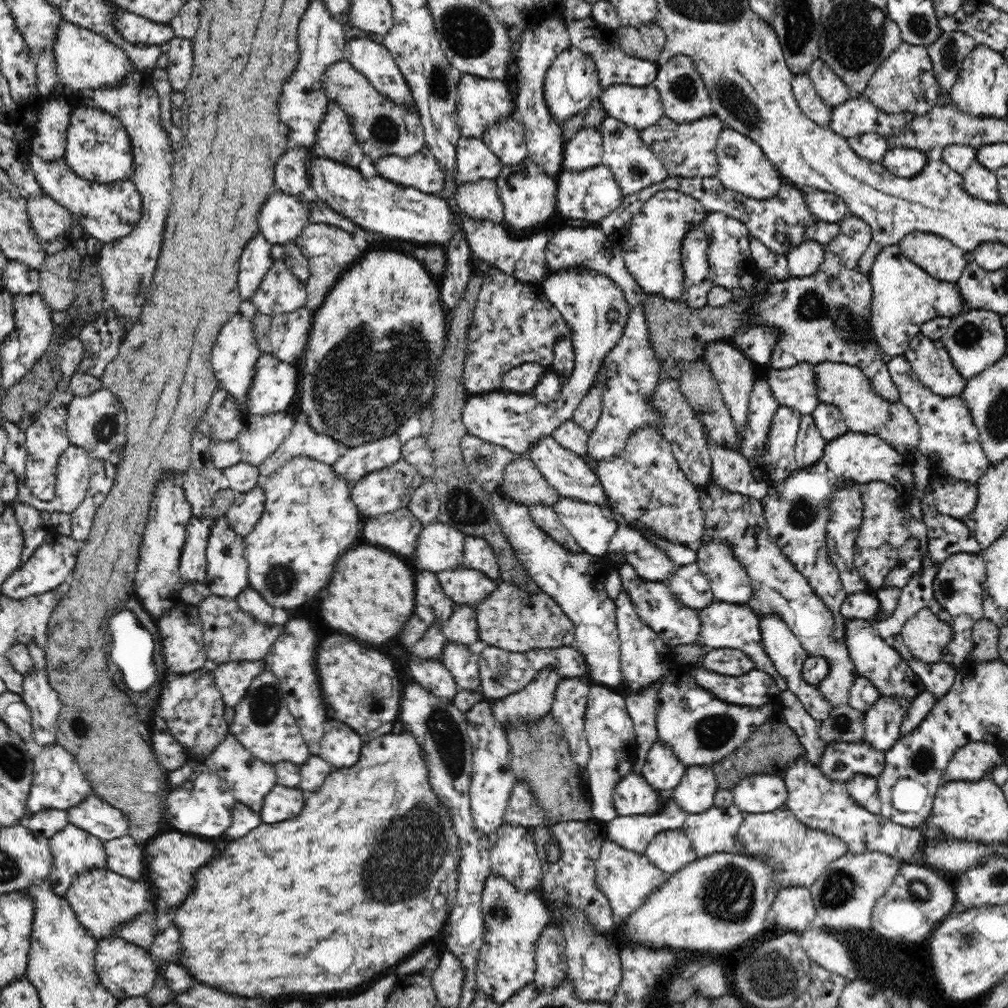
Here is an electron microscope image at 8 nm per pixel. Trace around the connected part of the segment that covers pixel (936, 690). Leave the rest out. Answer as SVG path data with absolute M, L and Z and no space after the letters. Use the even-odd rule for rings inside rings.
M897 634L893 639L889 640L891 645L910 663L912 671L920 677L920 681L924 682L925 690L930 691L932 696L940 700L942 696L946 696L950 692L950 688L954 686L957 674L956 667L944 661L936 662L934 664L926 664L920 662L917 658L913 658L904 644L904 637Z

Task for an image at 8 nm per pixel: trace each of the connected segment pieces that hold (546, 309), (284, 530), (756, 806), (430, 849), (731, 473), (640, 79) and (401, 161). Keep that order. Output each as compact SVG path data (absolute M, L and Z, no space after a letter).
M496 270L492 276L484 274L466 344L463 369L466 390L473 394L499 390L502 376L525 363L535 363L549 369L554 360L554 344L560 338L570 339L570 334L572 334L570 325L548 301L545 293L539 290L538 284L522 283L506 275L502 270Z
M295 456L273 472L264 485L265 510L254 530L245 536L245 557L248 561L248 581L272 607L294 610L314 596L334 572L338 556L361 536L365 520L350 498L351 485L340 479L331 464L310 457Z
M752 774L733 787L733 804L745 814L772 812L785 806L786 788L780 775Z
M406 729L400 734L386 734L364 744L360 754L362 756L358 756L354 768L342 768L326 778L322 788L306 800L306 808L302 810L300 816L296 816L294 820L284 820L278 824L262 824L254 828L254 832L248 832L246 836L228 842L228 846L218 858L214 858L210 864L198 870L198 876L194 876L196 880L194 890L178 906L174 914L174 924L180 930L180 944L182 944L180 966L186 968L198 982L214 986L226 994L246 996L246 998L254 996L274 998L280 994L296 994L296 992L322 994L334 990L350 990L358 986L358 982L366 982L390 970L392 966L400 964L412 952L417 952L431 943L434 936L444 928L457 895L460 840L456 836L448 809L430 786L429 769L422 746Z
M716 442L708 443L711 452L710 481L718 483L722 491L737 492L761 501L769 492L772 480L766 474L756 478L748 459L733 448L725 448Z
M586 18L586 20L565 19L565 22L570 36L570 44L590 55L596 63L599 83L603 89L616 84L648 86L656 80L657 70L661 65L660 62L627 55L620 46L618 34L615 33L615 30L605 27L594 18Z
M428 147L414 156L382 156L372 162L378 175L406 187L417 188L423 193L443 192L445 170Z

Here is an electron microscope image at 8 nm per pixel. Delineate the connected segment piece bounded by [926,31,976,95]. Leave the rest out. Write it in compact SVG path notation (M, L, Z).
M952 31L943 34L928 44L928 55L934 63L934 77L940 83L940 94L947 94L955 83L961 64L974 50L976 41L966 32Z

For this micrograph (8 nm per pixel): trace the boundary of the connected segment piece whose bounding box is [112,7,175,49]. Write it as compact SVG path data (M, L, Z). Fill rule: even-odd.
M114 10L114 24L124 39L144 48L157 48L175 37L174 30L167 23L155 23L128 10Z

